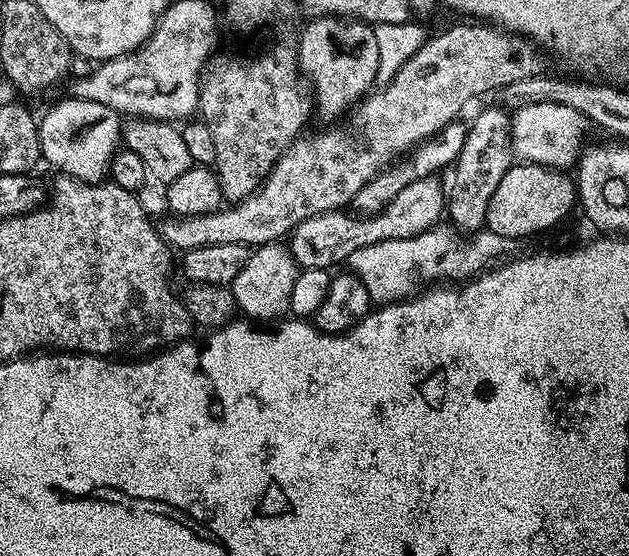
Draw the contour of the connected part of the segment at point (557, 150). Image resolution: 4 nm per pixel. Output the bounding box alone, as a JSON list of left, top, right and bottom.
[511,104,587,168]

